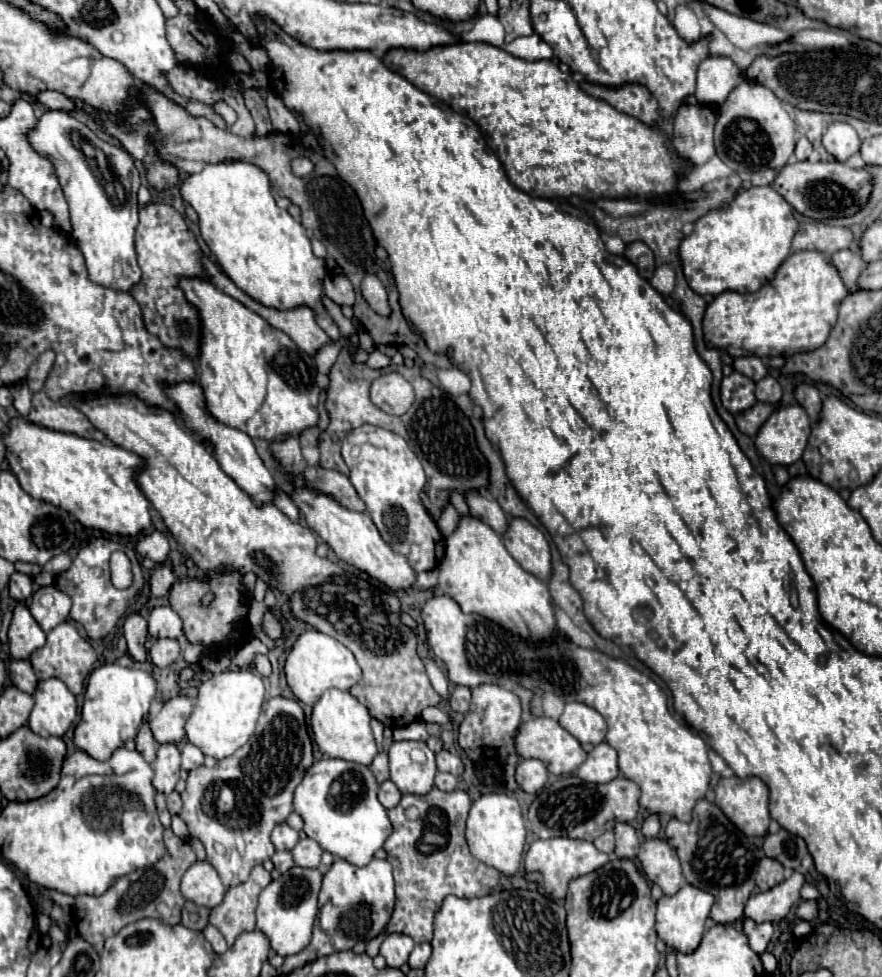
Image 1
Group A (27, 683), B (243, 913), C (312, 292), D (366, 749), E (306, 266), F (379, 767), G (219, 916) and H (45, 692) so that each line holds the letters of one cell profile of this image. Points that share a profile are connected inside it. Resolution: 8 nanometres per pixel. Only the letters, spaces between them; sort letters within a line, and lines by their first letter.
A
B G
C E
D
F
H

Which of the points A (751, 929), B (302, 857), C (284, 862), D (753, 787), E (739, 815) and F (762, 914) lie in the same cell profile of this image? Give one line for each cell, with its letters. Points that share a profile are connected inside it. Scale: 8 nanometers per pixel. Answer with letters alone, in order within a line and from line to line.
A
B
C
D E
F

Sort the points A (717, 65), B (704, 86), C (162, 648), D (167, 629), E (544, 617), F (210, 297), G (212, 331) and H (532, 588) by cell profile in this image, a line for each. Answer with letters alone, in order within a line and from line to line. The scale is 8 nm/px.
A B
C
D
E H
F G

